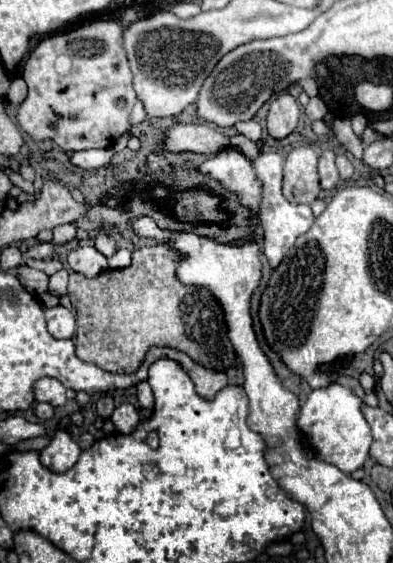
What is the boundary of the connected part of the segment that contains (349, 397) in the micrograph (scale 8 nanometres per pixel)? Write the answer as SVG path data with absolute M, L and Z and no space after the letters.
M331 382L325 388L315 388L309 394L307 402L300 406L302 405L297 426L303 434L307 434L307 440L311 442L311 446L319 450L319 458L335 464L339 470L347 474L361 468L369 454L371 428L363 416L365 402L353 392L353 388Z

